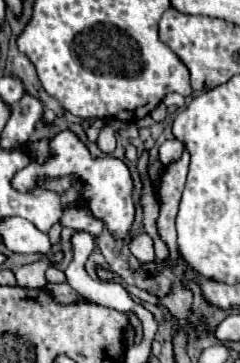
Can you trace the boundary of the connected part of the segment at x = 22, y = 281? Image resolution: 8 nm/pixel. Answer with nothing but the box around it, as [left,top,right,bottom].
[16,262,45,288]

